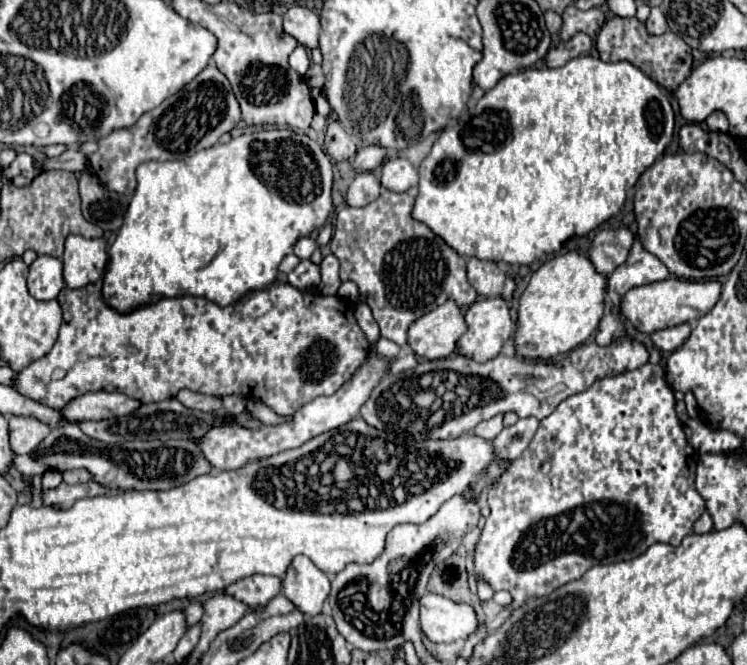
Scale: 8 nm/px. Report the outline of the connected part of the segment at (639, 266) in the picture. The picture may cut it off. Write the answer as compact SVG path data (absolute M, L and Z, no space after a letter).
M635 238L635 244L629 252L629 258L625 264L621 264L611 276L609 276L609 286L607 286L607 298L611 304L617 304L617 300L633 286L643 286L659 280L667 280L669 270L667 266L655 256L649 254L641 246L641 240Z

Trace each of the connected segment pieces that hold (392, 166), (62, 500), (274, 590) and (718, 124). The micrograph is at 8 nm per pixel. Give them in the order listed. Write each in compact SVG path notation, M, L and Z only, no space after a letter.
M391 158L383 164L381 186L393 192L407 192L411 186L417 186L419 176L413 164L407 158Z
M61 482L57 488L53 490L43 490L43 504L49 506L59 506L59 508L69 508L75 500L79 498L87 498L87 496L99 496L105 494L107 488L99 486L97 482L87 482L87 484L75 484L69 486L65 482Z
M247 576L235 584L231 584L225 594L249 604L249 606L265 606L281 592L281 578L277 576Z
M713 112L713 114L705 120L705 124L707 124L709 130L713 130L713 132L727 132L727 128L729 128L727 118L725 118L723 112Z

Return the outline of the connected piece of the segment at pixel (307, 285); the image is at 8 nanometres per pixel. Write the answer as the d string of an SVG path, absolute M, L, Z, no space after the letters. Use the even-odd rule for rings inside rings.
M301 260L299 266L287 276L287 280L299 290L313 290L321 284L321 266L313 264L311 260Z

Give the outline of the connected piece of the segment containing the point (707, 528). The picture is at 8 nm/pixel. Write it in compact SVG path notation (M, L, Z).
M705 512L705 514L701 514L701 518L695 522L695 534L707 534L707 532L711 532L713 530L713 520L711 520L711 516Z

